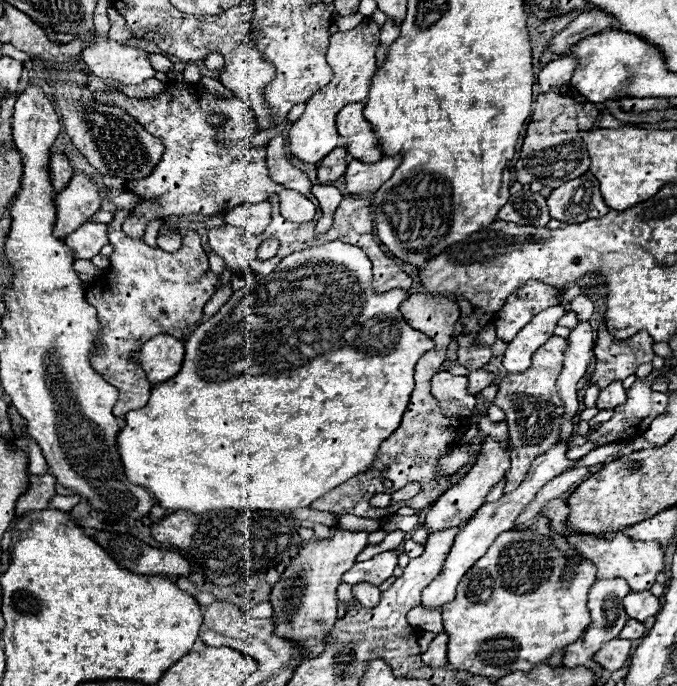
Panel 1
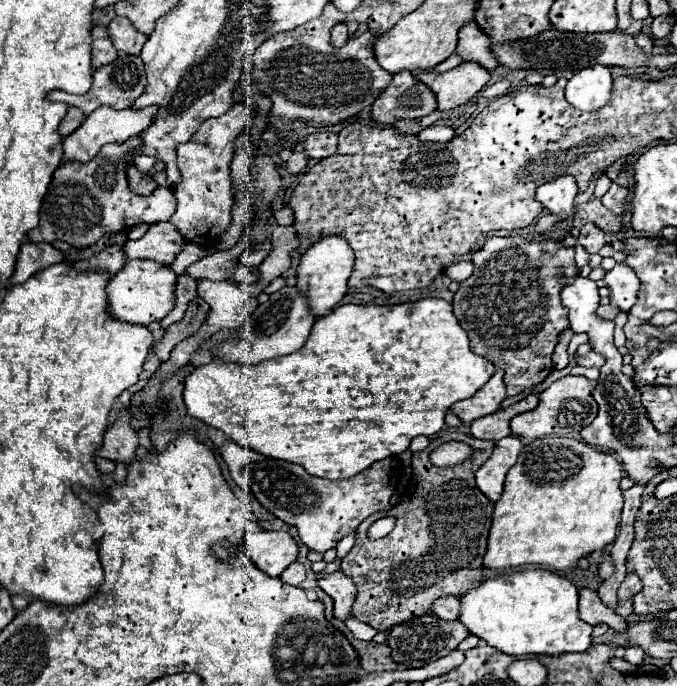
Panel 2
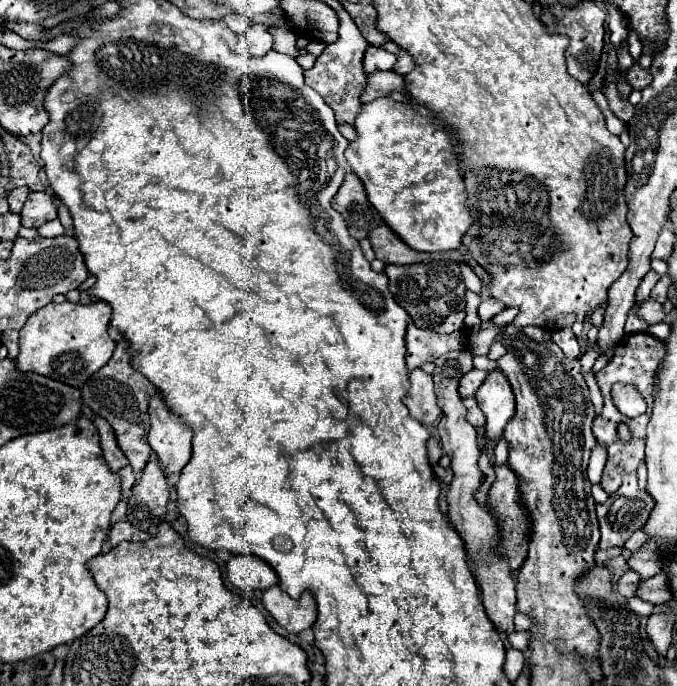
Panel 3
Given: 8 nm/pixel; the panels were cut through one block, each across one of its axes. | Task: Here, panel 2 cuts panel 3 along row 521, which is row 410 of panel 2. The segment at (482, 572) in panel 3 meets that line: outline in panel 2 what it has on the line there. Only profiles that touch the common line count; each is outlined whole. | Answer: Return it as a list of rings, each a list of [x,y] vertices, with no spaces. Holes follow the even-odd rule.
[[[498,368],[496,374],[486,382],[486,386],[480,388],[480,392],[476,392],[468,400],[460,400],[460,402],[452,404],[450,412],[456,414],[462,420],[462,424],[470,424],[484,414],[496,412],[500,408],[500,402],[506,398],[506,388],[504,388],[502,376],[504,376],[504,370]]]

